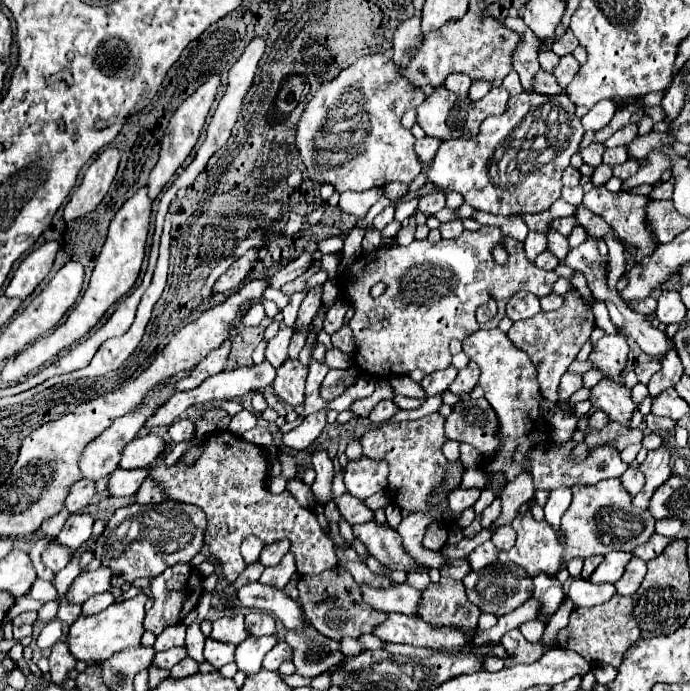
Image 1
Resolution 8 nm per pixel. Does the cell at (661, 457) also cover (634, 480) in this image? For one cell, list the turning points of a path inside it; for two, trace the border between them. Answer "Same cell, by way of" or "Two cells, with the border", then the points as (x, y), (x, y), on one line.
Two cells, with the border (633, 497), (636, 496), (636, 494), (640, 493), (640, 490), (642, 490), (645, 484), (644, 473), (639, 468)

